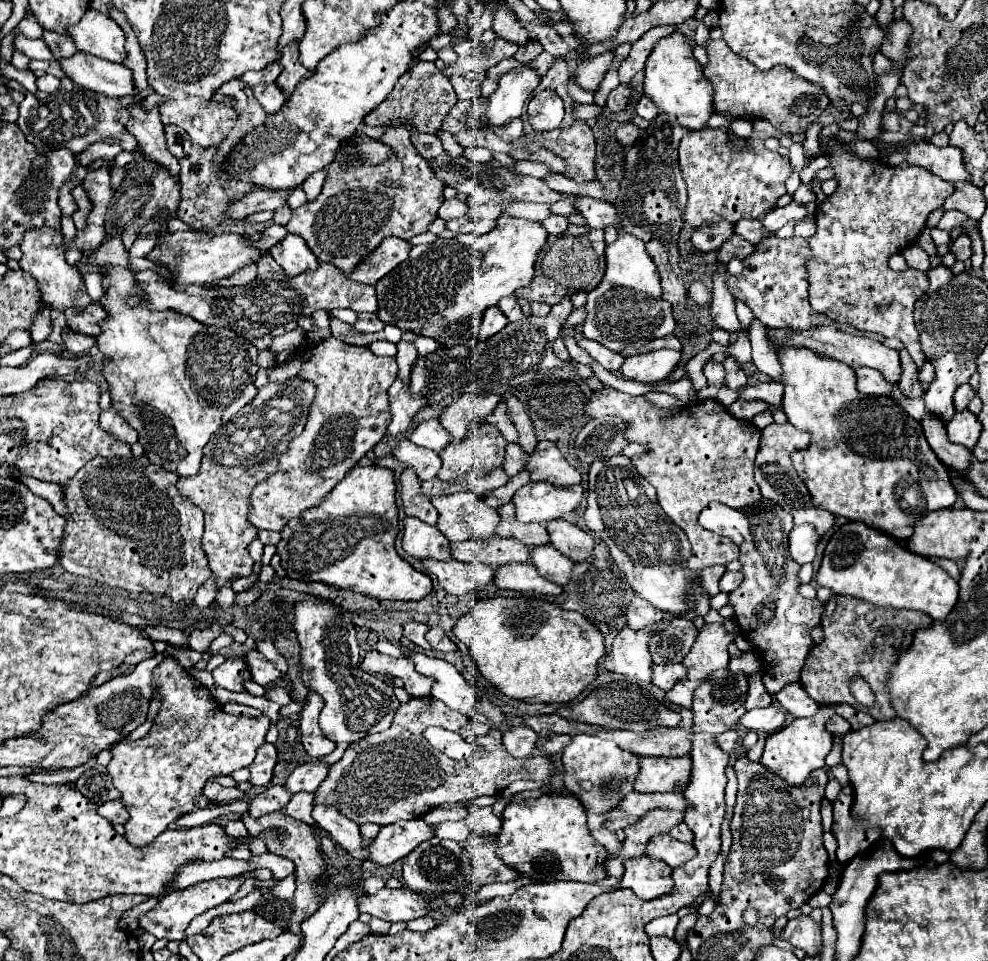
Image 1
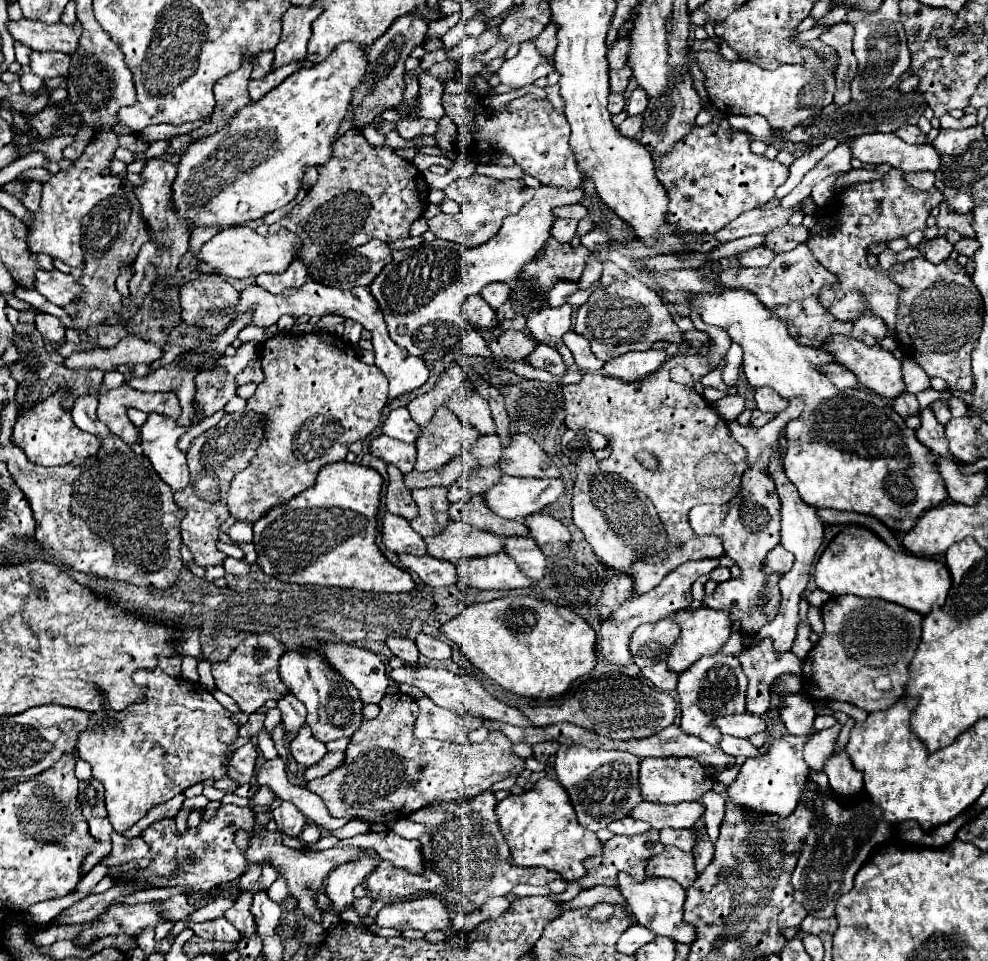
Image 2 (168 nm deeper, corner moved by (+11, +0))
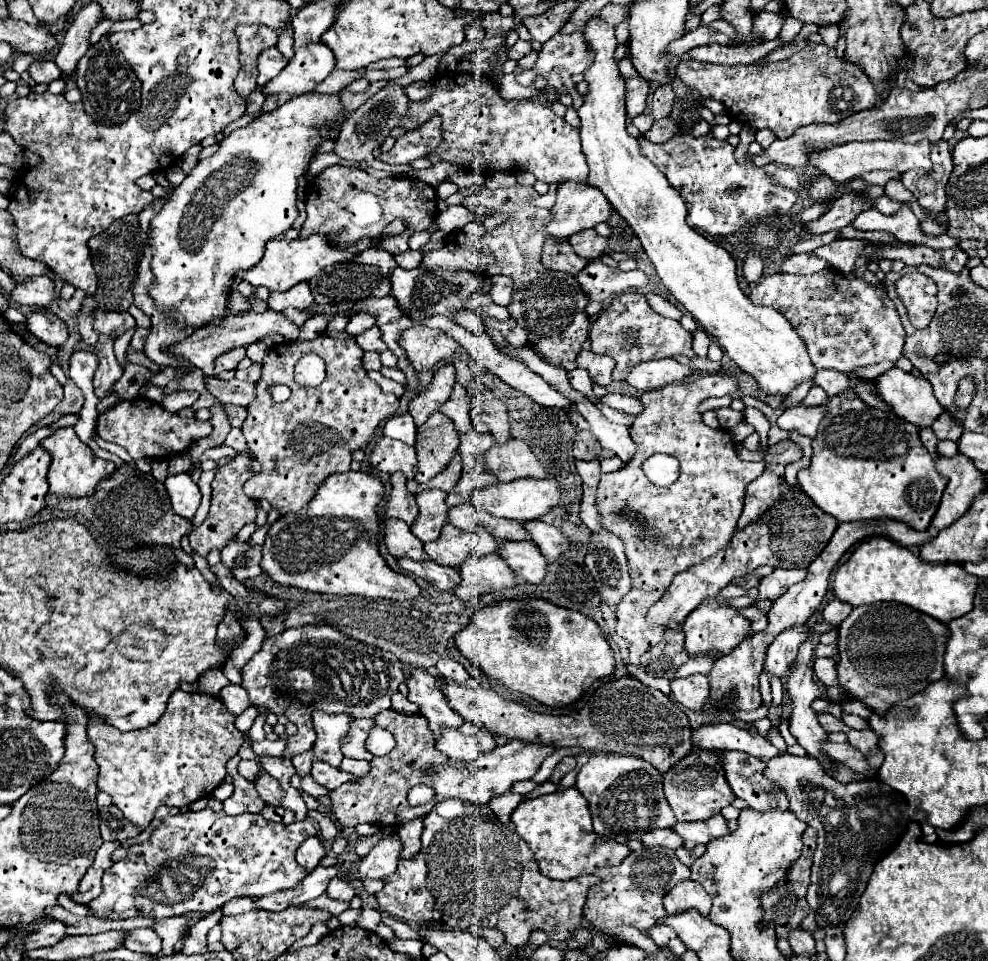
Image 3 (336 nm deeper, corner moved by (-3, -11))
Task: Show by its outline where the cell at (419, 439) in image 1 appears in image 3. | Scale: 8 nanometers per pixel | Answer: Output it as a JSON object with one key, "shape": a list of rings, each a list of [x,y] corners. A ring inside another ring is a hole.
{"shape":[[[409,413],[391,417],[383,427],[383,435],[391,437],[391,439],[399,439],[405,445],[411,445],[411,447],[415,445],[415,431],[417,431],[417,427],[415,427]]]}

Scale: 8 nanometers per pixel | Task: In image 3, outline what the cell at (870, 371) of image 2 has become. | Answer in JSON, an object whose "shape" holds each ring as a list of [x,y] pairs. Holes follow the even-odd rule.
{"shape":[[[897,367],[877,377],[877,391],[901,419],[917,427],[931,427],[943,413],[943,407],[933,395],[931,383]]]}

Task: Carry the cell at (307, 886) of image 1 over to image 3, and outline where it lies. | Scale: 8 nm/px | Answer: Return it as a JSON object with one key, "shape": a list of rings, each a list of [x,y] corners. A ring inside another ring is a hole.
{"shape":[[[384,916],[381,919],[382,923],[389,926],[395,933],[395,936],[400,939],[416,939],[420,940],[423,944],[426,943],[416,930],[413,930],[406,922],[391,916]]]}

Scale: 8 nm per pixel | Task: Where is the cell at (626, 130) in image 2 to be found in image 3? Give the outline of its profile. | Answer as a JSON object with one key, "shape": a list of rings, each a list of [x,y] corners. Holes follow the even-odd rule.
{"shape":[[[665,117],[665,119],[659,119],[655,121],[655,125],[651,127],[649,133],[645,133],[645,137],[653,143],[663,143],[663,141],[669,141],[677,131],[679,131],[679,123],[675,123],[675,119],[671,117]]]}

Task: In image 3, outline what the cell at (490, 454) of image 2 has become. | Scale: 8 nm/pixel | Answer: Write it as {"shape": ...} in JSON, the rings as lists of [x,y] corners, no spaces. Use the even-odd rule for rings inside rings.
{"shape":[[[467,431],[467,433],[459,433],[459,453],[463,457],[463,469],[471,469],[481,461],[483,451],[487,451],[489,447],[495,445],[493,435],[489,433],[479,433],[479,431]]]}

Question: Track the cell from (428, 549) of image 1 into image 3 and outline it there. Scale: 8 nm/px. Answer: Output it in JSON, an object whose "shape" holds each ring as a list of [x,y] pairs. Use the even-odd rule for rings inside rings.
{"shape":[[[385,519],[385,547],[393,557],[411,557],[413,561],[425,561],[427,555],[423,551],[423,543],[411,533],[409,525],[399,519]]]}

